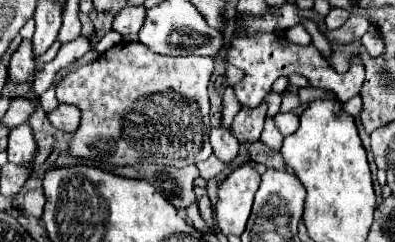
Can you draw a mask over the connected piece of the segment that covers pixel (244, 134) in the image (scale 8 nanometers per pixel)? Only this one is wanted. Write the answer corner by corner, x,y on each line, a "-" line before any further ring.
263,101
259,105
259,109
241,109
231,125
231,133
235,135
235,139
239,143
253,143
259,141
261,131
263,131
263,123
265,123
265,111
267,111
267,103

